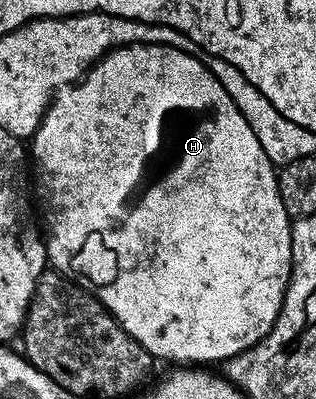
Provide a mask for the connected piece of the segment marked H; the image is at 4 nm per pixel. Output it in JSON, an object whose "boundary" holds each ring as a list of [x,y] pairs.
{"boundary":[[[175,44],[170,45],[122,45],[119,49],[112,49],[104,54],[75,85],[66,85],[63,89],[56,91],[55,97],[48,105],[48,110],[44,113],[44,118],[40,120],[40,125],[30,138],[30,157],[36,160],[36,165],[40,168],[40,185],[44,188],[44,197],[48,200],[48,209],[52,212],[52,234],[47,234],[46,248],[48,251],[48,261],[55,272],[60,273],[63,277],[69,277],[76,284],[81,285],[88,290],[93,297],[100,302],[116,317],[116,322],[122,326],[137,341],[146,347],[146,351],[154,359],[160,357],[168,363],[212,363],[208,361],[217,361],[223,363],[230,357],[236,357],[242,351],[254,347],[269,331],[274,327],[274,323],[280,314],[280,308],[284,302],[284,296],[288,290],[288,280],[292,274],[292,221],[289,218],[286,207],[282,207],[282,195],[278,191],[277,166],[273,165],[272,160],[262,151],[262,143],[258,143],[258,135],[246,123],[242,111],[230,99],[228,92],[222,87],[222,83],[215,75],[212,74],[211,68],[199,61],[201,58],[195,52],[183,53],[182,50],[176,49]]]}

